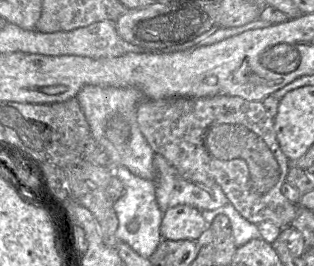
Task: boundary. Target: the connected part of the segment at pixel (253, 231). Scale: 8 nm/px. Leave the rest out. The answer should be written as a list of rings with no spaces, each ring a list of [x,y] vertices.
[[[230,202],[214,210],[203,210],[201,211],[201,214],[207,225],[211,224],[213,219],[219,214],[227,216],[230,221],[230,227],[236,248],[244,245],[252,239],[261,238],[257,225],[249,222],[241,216]]]

